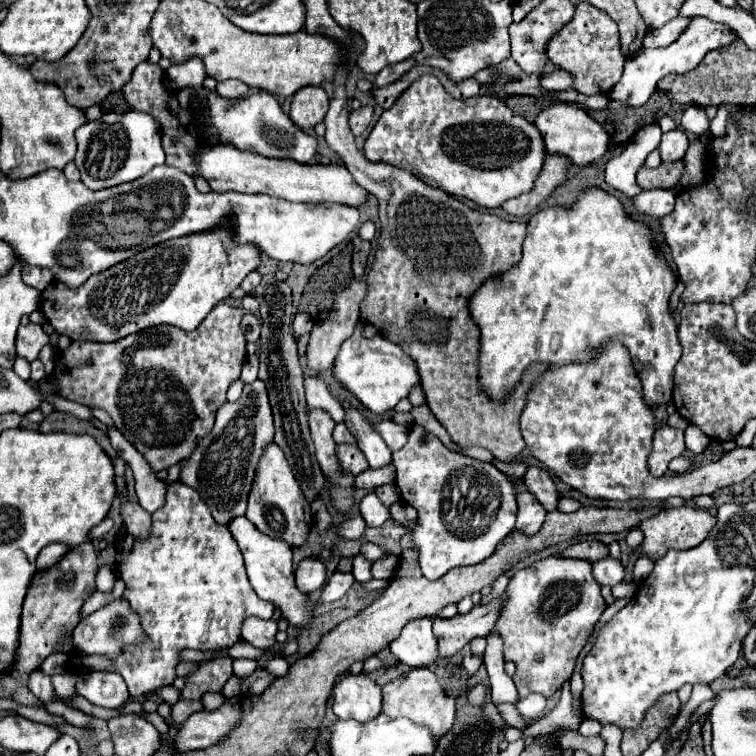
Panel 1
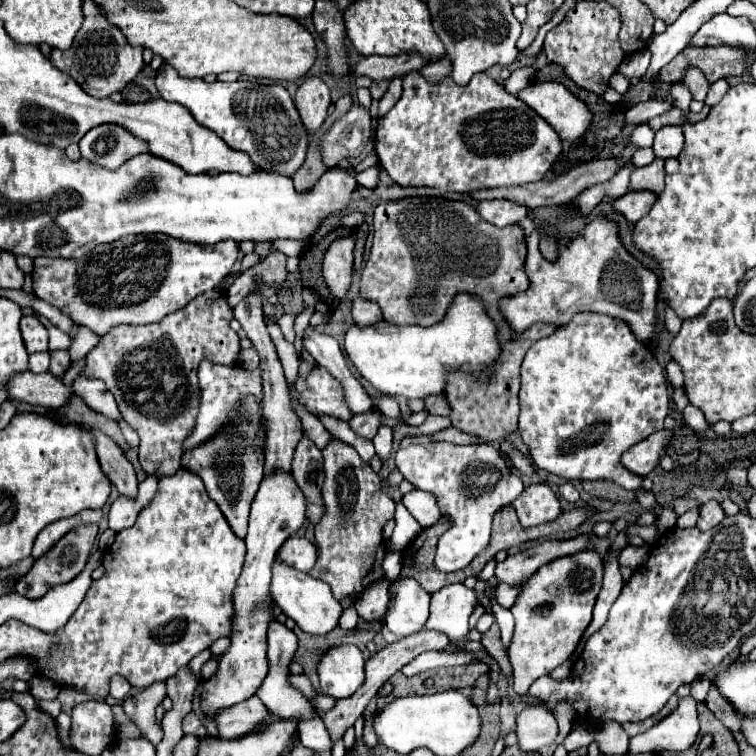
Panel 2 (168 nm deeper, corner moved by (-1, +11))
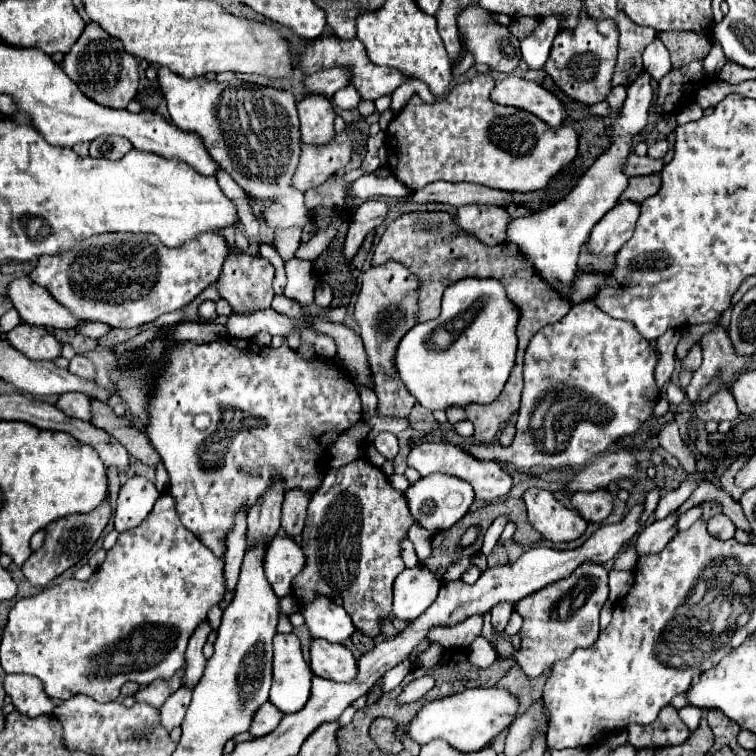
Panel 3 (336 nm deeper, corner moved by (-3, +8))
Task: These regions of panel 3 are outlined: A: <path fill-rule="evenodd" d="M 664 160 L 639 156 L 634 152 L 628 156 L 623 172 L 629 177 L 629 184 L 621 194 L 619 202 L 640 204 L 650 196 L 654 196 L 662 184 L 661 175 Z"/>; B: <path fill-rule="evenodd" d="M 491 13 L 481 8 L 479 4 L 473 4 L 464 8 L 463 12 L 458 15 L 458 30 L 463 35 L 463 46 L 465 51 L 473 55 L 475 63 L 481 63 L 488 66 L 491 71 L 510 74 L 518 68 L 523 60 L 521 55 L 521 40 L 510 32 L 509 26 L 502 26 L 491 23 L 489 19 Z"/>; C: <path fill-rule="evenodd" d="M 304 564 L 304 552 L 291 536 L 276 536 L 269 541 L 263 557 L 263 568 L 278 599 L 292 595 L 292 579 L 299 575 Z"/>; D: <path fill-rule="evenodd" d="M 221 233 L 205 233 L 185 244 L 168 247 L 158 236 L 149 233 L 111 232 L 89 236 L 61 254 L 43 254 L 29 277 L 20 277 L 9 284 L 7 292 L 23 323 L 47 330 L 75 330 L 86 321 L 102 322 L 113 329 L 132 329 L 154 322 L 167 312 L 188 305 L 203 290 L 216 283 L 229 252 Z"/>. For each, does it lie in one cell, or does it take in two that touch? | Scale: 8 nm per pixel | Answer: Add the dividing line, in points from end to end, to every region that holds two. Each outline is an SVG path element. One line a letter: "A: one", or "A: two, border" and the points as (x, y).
A: two, border (659, 173), (644, 175), (629, 177)
B: one
C: one
D: two, border (28, 277), (36, 284), (43, 286), (57, 301), (86, 320)

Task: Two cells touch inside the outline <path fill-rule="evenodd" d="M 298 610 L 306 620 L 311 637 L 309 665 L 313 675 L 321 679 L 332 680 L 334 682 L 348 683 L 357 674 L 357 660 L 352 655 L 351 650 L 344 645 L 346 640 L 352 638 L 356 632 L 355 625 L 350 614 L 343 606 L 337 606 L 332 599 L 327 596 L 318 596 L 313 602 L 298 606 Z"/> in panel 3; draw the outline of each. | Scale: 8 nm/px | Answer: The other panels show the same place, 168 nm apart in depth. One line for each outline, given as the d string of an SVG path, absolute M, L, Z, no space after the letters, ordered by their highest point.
M318 596L313 602L298 606L306 620L310 637L324 638L328 642L342 644L356 632L350 614L343 606L337 606L327 596Z
M311 637L309 653L308 663L313 675L341 683L348 683L356 677L357 660L345 645Z

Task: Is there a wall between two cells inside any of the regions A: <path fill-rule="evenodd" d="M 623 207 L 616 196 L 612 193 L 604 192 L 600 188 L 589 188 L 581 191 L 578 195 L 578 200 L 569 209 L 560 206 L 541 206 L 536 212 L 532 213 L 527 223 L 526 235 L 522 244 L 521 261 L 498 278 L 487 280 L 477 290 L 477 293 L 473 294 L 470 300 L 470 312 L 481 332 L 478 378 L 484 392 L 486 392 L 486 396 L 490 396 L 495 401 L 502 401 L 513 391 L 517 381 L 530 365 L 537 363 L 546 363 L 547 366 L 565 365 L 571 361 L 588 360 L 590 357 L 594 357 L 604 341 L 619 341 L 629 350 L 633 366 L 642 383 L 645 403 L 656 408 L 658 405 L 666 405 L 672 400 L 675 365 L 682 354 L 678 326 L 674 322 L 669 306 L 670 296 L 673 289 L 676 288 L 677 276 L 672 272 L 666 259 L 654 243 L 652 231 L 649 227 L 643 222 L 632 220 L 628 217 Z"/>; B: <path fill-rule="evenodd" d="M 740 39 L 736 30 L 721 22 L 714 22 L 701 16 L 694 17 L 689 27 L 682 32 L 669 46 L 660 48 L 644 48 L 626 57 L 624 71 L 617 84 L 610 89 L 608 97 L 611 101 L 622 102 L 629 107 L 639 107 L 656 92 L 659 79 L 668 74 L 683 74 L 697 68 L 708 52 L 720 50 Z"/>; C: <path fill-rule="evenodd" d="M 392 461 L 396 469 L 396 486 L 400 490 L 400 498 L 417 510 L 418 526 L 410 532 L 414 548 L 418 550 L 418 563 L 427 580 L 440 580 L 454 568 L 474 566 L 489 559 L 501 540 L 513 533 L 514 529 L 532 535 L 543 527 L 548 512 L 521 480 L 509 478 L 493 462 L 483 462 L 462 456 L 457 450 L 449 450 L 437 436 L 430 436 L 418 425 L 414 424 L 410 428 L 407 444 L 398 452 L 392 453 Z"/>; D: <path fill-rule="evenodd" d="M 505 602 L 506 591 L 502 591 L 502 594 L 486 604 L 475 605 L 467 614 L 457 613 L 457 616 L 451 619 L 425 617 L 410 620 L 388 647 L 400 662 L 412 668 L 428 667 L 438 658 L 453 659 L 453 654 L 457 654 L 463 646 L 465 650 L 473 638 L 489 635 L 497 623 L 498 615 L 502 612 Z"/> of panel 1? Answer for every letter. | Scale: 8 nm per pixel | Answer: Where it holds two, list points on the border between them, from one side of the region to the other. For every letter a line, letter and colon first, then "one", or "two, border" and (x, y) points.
A: one
B: one
C: two, border (511, 479), (516, 491), (515, 528)
D: two, border (432, 619), (431, 631), (437, 640), (436, 649), (438, 657)

